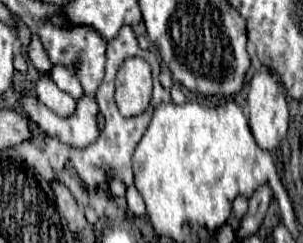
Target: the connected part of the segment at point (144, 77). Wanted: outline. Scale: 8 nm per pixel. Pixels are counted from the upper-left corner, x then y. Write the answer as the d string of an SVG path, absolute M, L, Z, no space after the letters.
M137 57L137 69L117 71L115 103L123 117L141 115L151 101L151 69L143 57Z

